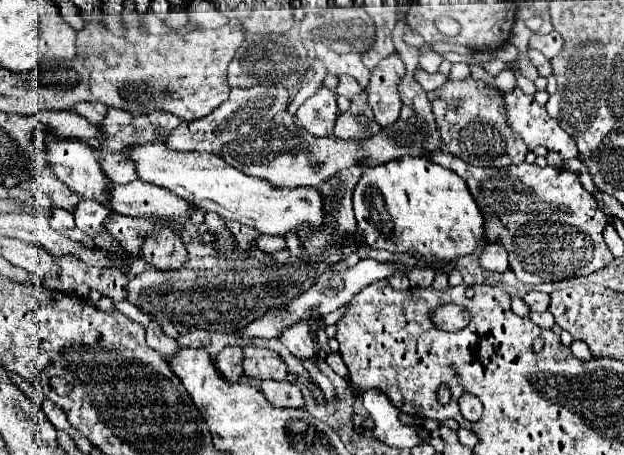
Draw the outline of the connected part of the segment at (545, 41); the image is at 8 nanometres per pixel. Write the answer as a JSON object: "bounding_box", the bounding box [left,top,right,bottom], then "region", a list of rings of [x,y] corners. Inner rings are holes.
{"bounding_box":[529,30,563,58],"region":[[[555,30],[551,34],[547,34],[547,36],[533,34],[531,40],[529,40],[529,46],[535,48],[535,50],[541,50],[547,58],[555,58],[559,54],[559,50],[563,48],[563,38]]]}

